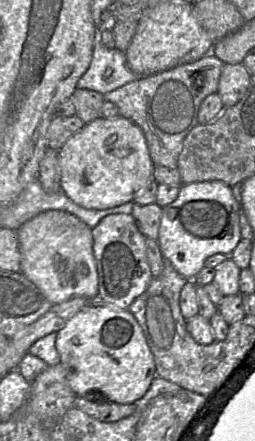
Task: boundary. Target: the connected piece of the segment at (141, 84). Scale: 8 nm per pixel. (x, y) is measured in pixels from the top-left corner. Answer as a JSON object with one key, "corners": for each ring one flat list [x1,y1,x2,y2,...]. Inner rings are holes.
{"corners":[[212,49,212,51,209,54,206,54,200,60,198,60,196,62,186,63,186,64,171,68,169,70,153,74,151,76,143,77,139,80,134,80,132,82,129,82,129,83,123,85,122,87,120,87,116,90,103,94,103,96,104,96,105,101,110,101,117,106,118,110,119,110,119,115,129,119,130,121,132,121,133,123,135,123,137,126,139,126,141,128,141,130,143,131,144,136,146,138,147,146,149,148,150,156,151,156,154,166,166,166,166,167,171,167,171,168,175,168,175,167,178,168,178,159,179,159,179,155,183,148,183,141,184,141,185,137,188,135,188,133,196,125,199,124,198,123,198,111,199,111,202,101,208,95,217,93,220,74,221,74,221,70,224,65,225,65,225,63,213,54,213,49]]}

